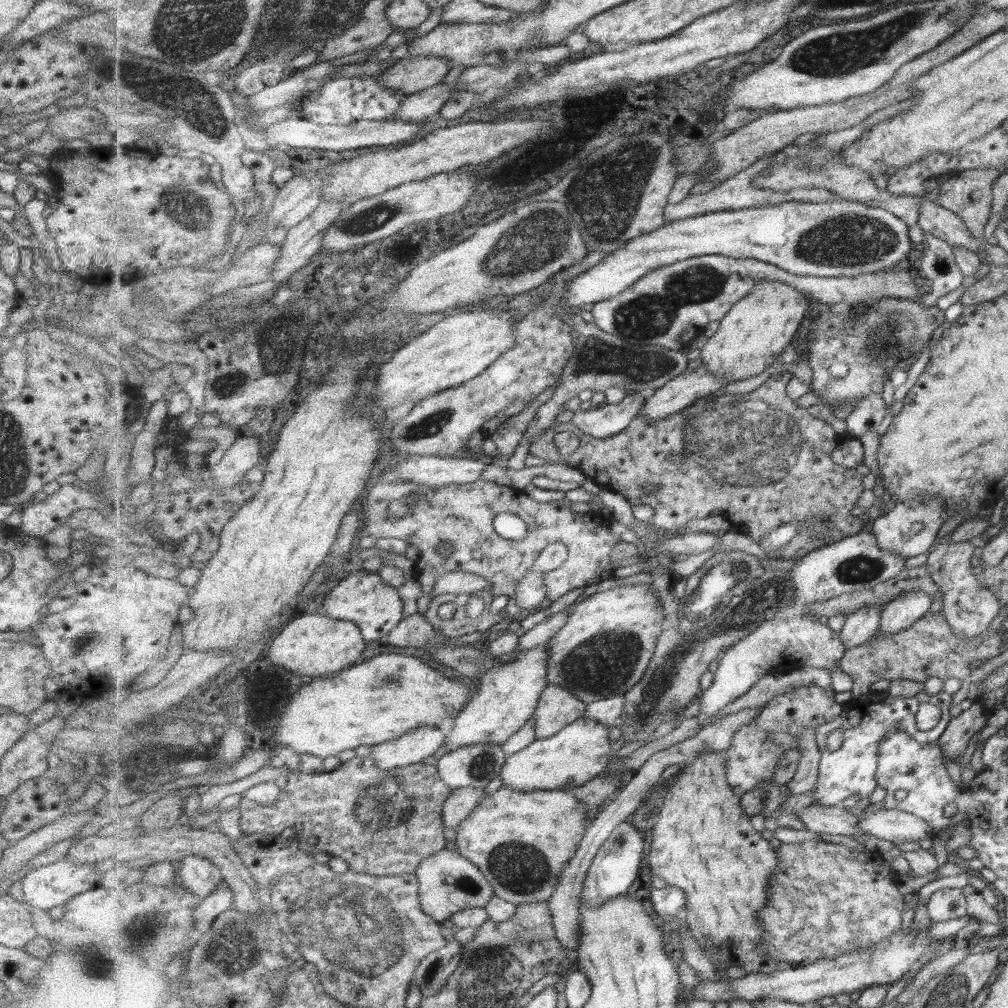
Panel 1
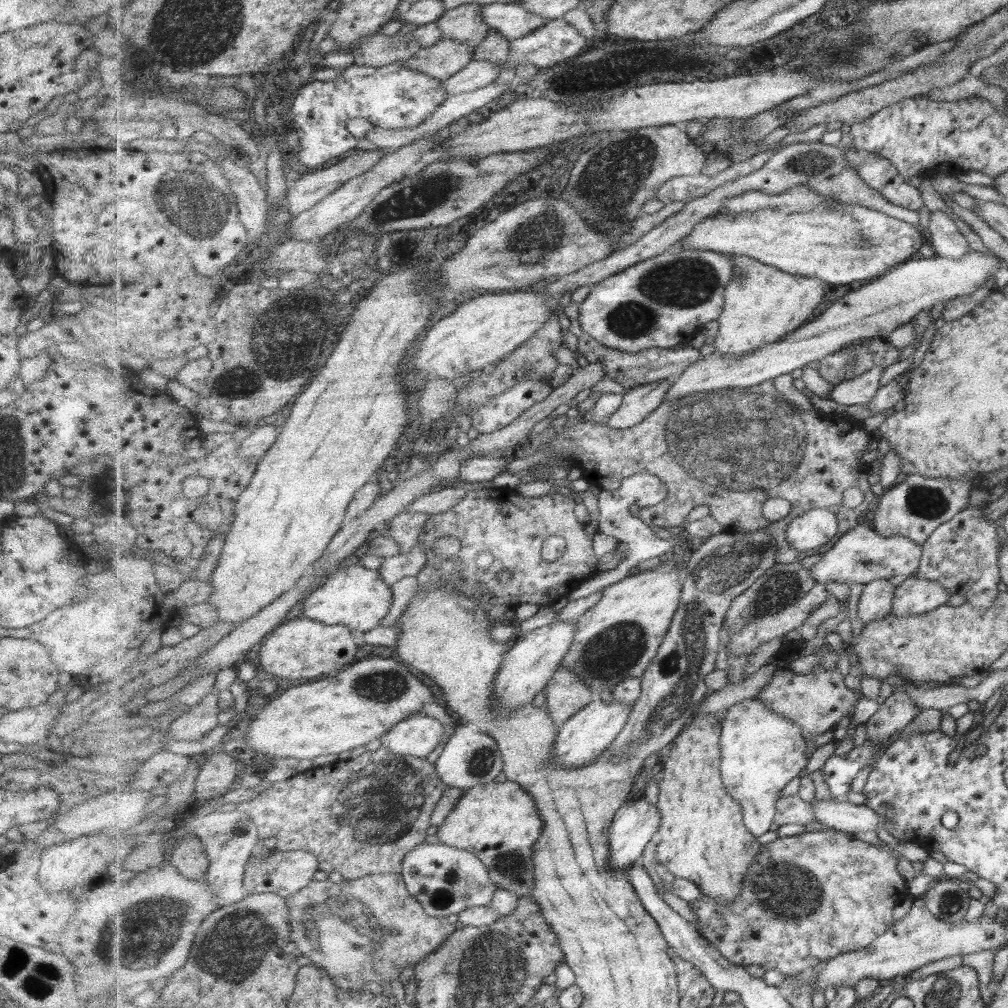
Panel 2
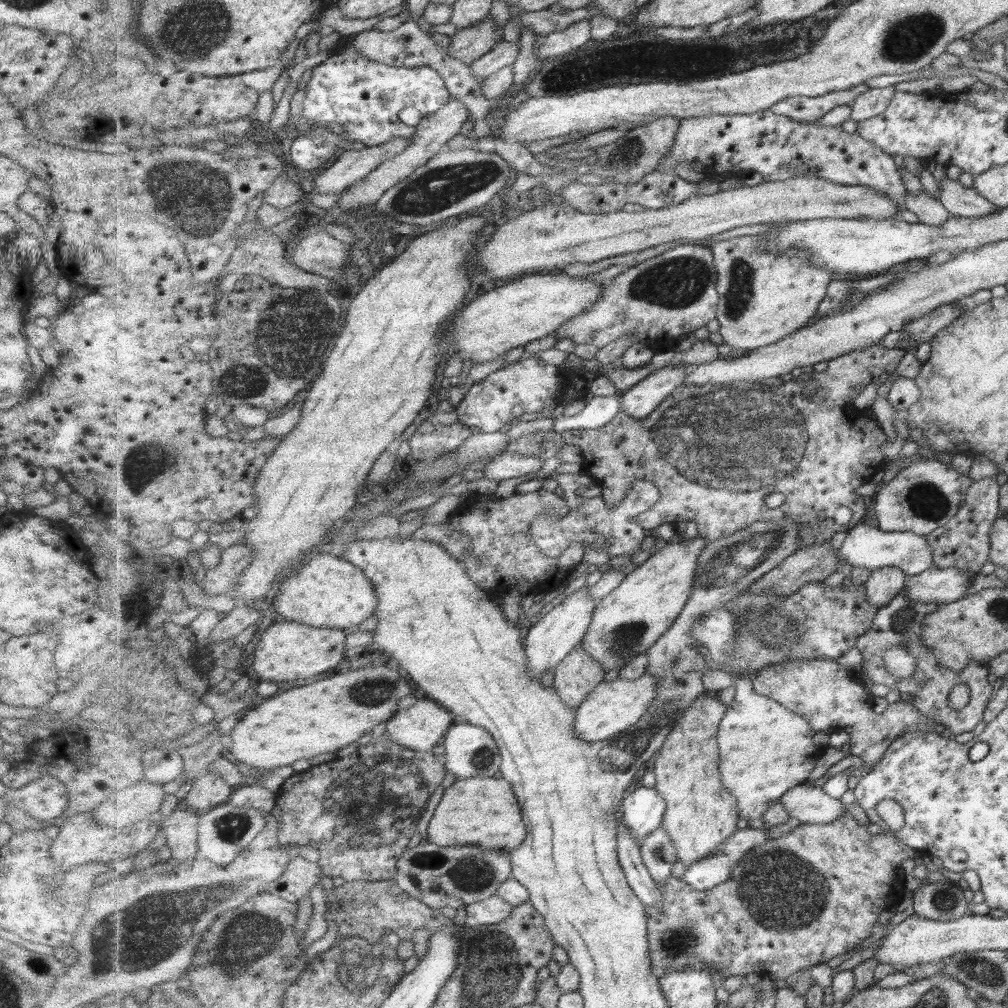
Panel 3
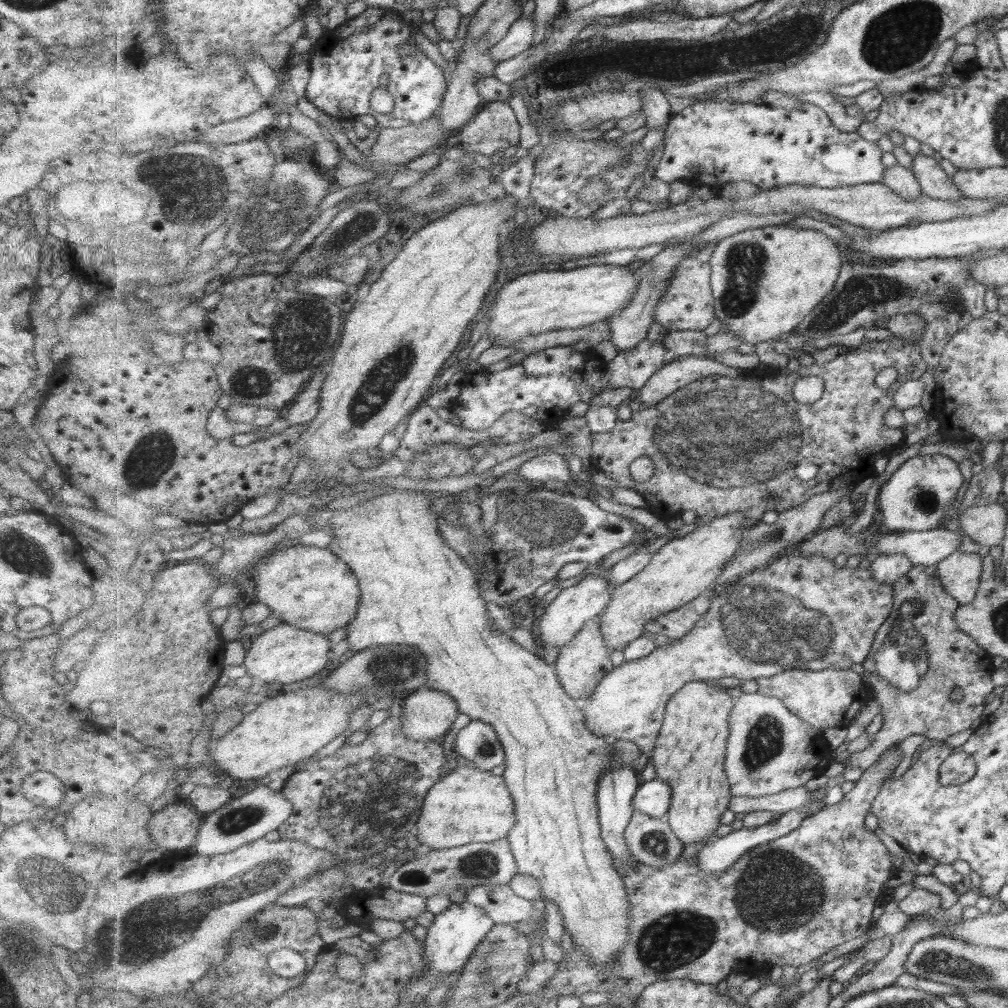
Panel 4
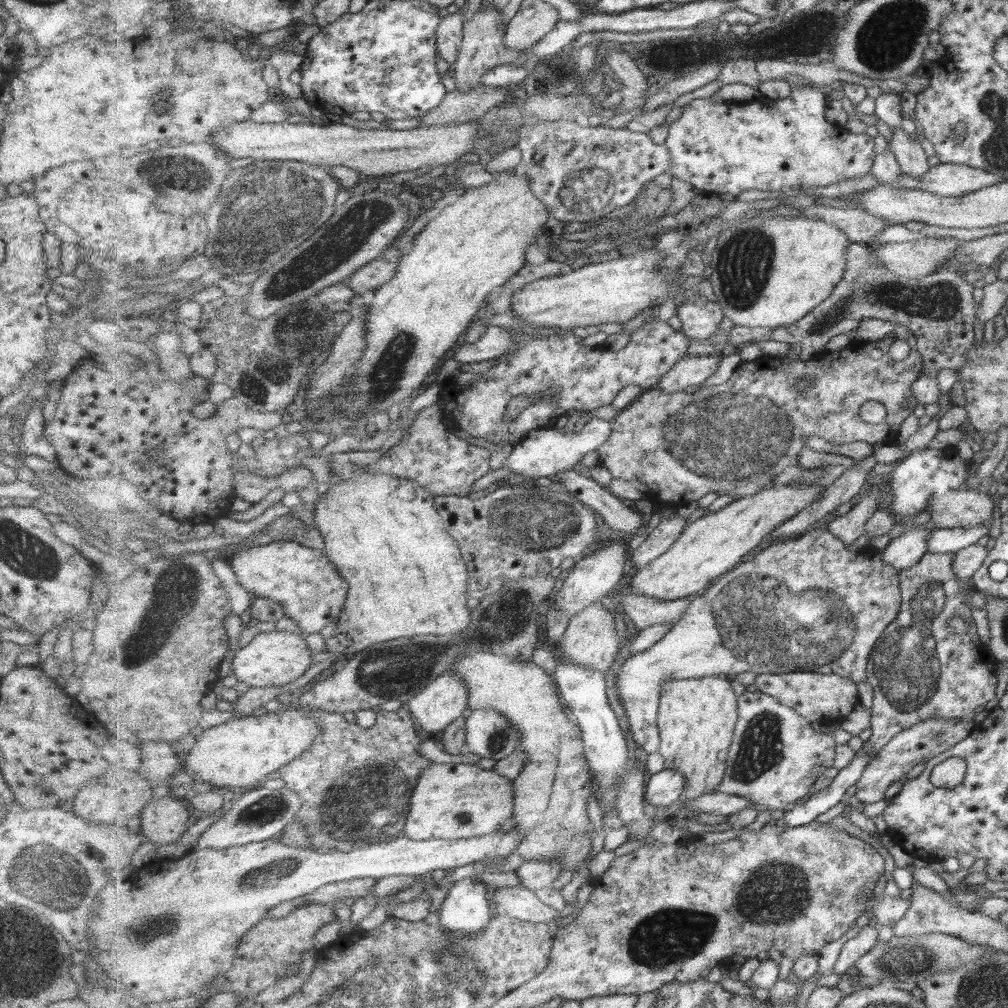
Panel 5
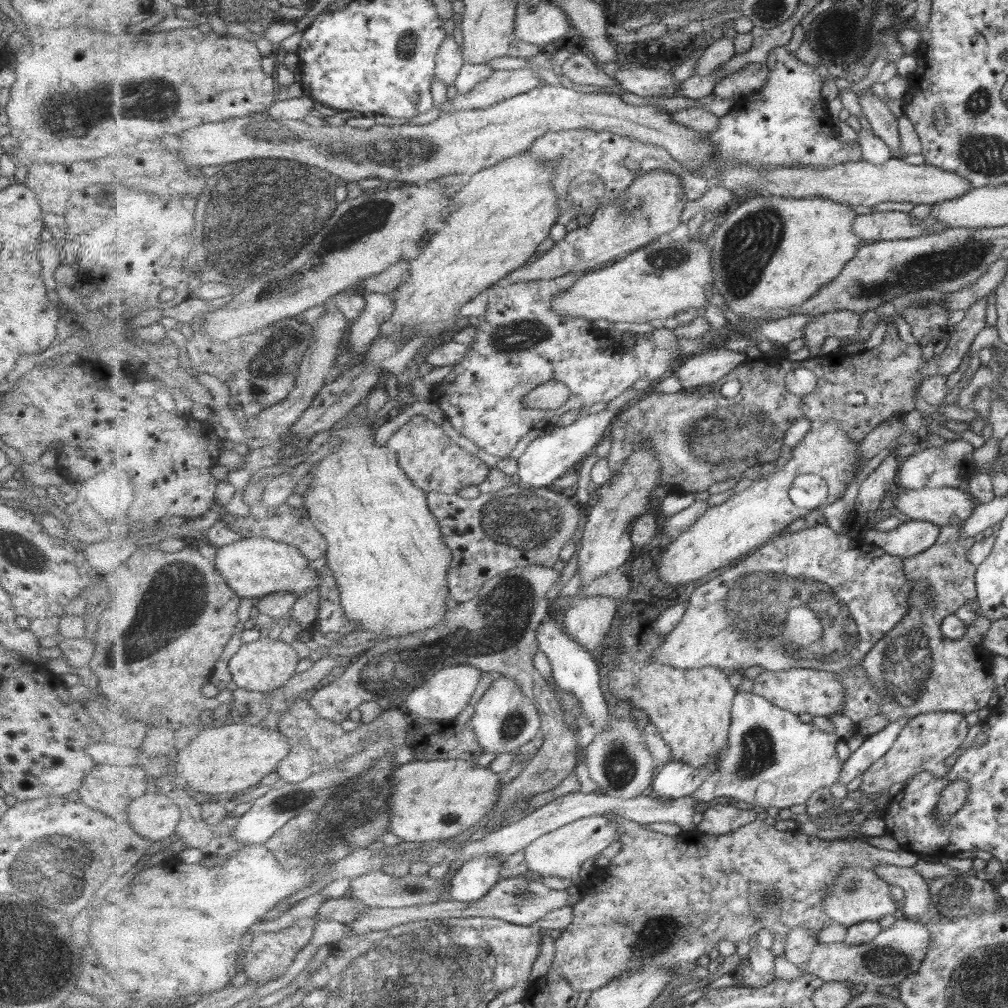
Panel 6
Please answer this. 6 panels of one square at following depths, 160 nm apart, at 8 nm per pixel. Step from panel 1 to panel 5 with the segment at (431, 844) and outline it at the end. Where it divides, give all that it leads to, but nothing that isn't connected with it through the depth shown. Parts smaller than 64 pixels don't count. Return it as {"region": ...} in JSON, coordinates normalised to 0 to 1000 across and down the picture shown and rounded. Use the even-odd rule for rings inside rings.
{"region":[[[399,699],[393,705],[383,706],[382,704],[373,704],[373,716],[369,721],[365,723],[355,720],[353,717],[349,718],[344,716],[340,712],[339,708],[334,706],[326,706],[323,703],[309,704],[308,710],[313,713],[315,712],[315,716],[319,720],[317,729],[313,733],[310,741],[295,753],[290,754],[287,758],[278,762],[278,768],[280,774],[283,776],[283,780],[289,784],[297,787],[297,790],[301,793],[301,801],[297,805],[296,809],[292,811],[291,814],[301,814],[305,818],[306,824],[312,840],[316,843],[336,843],[336,844],[349,844],[354,839],[360,841],[367,837],[382,836],[384,833],[392,833],[398,823],[403,820],[404,811],[407,809],[408,804],[408,792],[410,792],[410,782],[414,780],[415,774],[417,773],[418,767],[421,765],[423,760],[430,758],[431,756],[420,752],[416,749],[414,742],[416,738],[420,738],[424,734],[424,728],[416,723],[412,717],[411,710],[407,707],[407,704],[403,699]]]}

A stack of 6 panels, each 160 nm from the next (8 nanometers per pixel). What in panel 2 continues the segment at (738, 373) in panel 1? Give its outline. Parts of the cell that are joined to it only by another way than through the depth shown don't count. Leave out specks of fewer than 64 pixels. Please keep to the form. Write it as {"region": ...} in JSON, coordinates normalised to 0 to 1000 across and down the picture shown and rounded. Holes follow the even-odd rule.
{"region":[[[723,255],[729,261],[728,273],[721,282],[720,303],[706,341],[714,352],[739,352],[757,342],[774,338],[779,332],[797,324],[816,300],[818,288],[813,276],[777,270],[774,266],[749,258],[749,255]]]}

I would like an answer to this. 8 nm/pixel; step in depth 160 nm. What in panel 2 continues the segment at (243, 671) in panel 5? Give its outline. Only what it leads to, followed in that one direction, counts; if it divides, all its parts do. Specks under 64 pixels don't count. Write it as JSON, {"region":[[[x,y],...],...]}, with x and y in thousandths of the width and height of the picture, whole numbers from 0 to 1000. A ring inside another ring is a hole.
{"region":[[[295,611],[272,623],[259,637],[257,661],[263,671],[279,671],[287,675],[314,673],[318,669],[327,671],[350,659],[354,645],[352,627],[345,621],[325,620]]]}

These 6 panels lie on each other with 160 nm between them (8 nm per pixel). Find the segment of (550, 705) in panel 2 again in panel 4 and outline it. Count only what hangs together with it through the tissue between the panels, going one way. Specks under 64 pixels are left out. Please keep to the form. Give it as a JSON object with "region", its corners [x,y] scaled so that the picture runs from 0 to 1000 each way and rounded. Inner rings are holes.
{"region":[[[596,611],[583,615],[580,621],[569,631],[569,635],[566,635],[566,639],[563,639],[559,645],[556,645],[554,654],[550,659],[555,675],[560,679],[562,686],[568,692],[573,693],[575,697],[581,694],[582,690],[586,690],[596,675],[610,663],[606,657],[606,649],[600,634]]]}

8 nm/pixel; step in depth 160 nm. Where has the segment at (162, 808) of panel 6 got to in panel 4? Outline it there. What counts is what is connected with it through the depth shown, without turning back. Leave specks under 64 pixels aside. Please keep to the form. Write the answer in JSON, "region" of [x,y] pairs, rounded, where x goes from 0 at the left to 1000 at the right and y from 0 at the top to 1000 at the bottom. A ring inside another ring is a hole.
{"region":[[[173,795],[153,808],[147,822],[157,842],[171,845],[191,841],[200,818],[199,809],[194,804]]]}

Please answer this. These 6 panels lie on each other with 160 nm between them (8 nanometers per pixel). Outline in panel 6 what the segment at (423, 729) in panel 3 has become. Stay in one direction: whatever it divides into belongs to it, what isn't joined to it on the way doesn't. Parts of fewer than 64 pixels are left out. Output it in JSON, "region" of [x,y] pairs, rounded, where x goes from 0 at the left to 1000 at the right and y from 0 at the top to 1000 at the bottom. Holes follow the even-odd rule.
{"region":[[[452,659],[438,663],[432,671],[416,680],[403,692],[403,700],[410,712],[417,715],[451,715],[465,702],[465,696],[475,681],[479,666],[471,660]]]}

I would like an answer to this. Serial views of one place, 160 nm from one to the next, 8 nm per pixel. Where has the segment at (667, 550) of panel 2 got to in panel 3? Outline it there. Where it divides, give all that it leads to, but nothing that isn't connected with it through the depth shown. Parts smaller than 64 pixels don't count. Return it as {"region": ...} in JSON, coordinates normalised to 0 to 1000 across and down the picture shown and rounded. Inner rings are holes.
{"region":[[[635,474],[625,484],[623,491],[612,501],[604,503],[600,500],[598,492],[591,492],[583,495],[576,495],[576,500],[572,506],[566,506],[563,512],[535,512],[529,518],[527,531],[531,535],[531,541],[535,543],[537,549],[548,555],[553,555],[564,545],[566,539],[586,539],[590,545],[600,547],[606,553],[616,552],[617,550],[628,550],[632,548],[640,536],[640,524],[634,519],[630,519],[632,512],[644,507],[655,495],[654,483],[645,476]]]}

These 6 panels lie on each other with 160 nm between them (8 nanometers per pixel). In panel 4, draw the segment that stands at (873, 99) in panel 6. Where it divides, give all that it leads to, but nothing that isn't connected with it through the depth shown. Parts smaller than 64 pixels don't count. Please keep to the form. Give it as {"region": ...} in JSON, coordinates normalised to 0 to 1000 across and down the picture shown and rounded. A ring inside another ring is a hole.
{"region":[[[910,152],[904,159],[904,169],[916,193],[927,197],[948,199],[954,194],[948,183],[938,174],[938,171],[923,155]]]}

